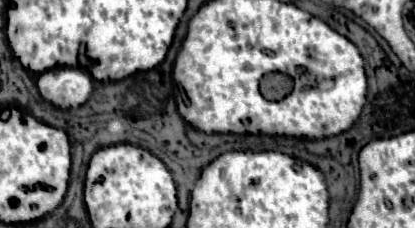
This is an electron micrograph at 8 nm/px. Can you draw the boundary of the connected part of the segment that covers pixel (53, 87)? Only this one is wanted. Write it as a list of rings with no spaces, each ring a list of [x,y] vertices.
[[[57,67],[39,75],[37,89],[41,97],[53,103],[55,107],[71,109],[71,107],[81,107],[89,99],[93,83],[91,75],[81,69]]]

